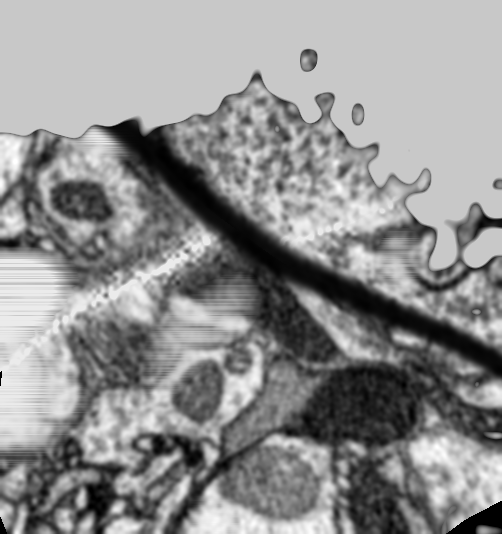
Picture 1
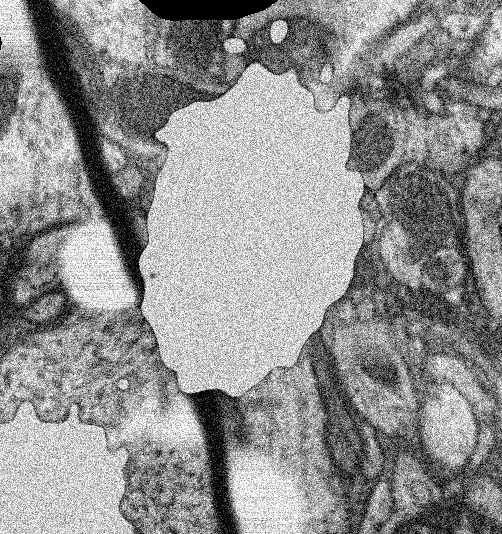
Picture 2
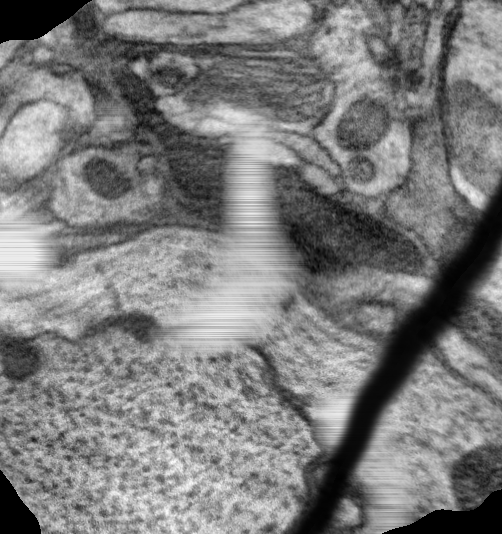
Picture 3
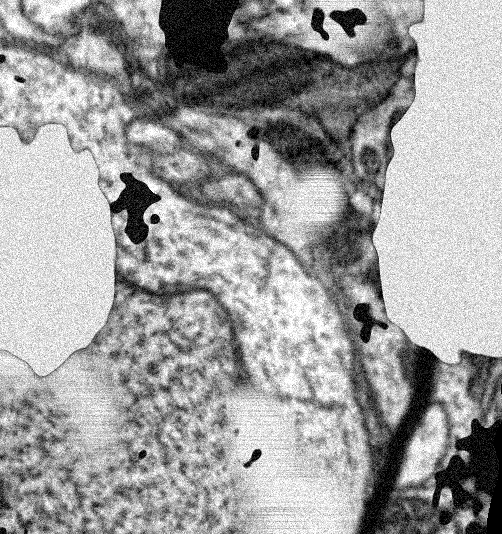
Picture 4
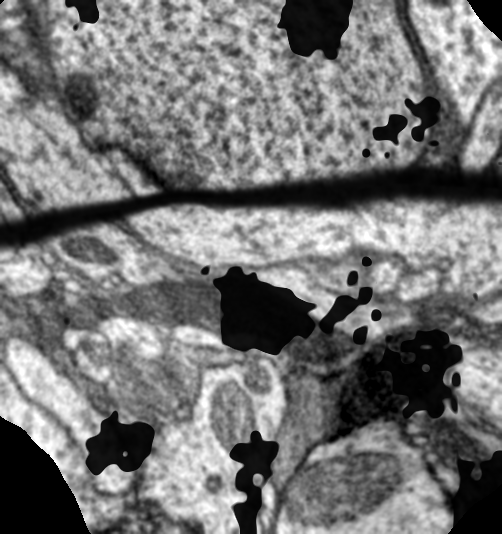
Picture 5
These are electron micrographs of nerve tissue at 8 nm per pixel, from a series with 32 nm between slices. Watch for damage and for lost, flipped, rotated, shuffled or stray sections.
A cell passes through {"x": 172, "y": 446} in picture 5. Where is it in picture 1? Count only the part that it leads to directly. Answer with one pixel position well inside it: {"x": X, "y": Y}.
{"x": 198, "y": 397}

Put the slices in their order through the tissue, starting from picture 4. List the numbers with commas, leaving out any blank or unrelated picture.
4, 5, 1, 3, 2

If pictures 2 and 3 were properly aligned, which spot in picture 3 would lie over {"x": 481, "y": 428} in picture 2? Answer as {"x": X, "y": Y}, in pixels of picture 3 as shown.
{"x": 24, "y": 101}

